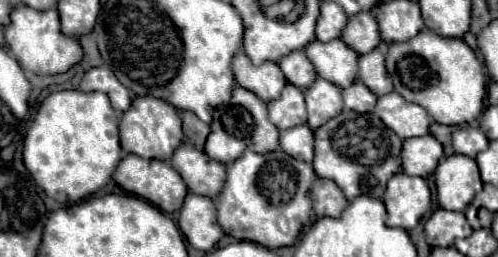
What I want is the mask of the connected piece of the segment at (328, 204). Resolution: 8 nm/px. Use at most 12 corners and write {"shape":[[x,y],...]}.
{"shape":[[331,180],[313,182],[311,200],[319,218],[339,218],[347,206]]}

